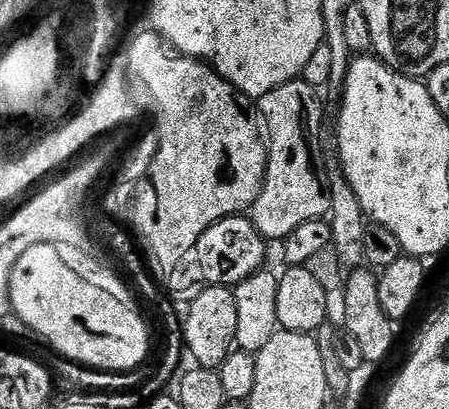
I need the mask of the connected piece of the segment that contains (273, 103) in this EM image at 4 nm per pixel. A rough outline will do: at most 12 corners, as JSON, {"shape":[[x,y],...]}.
{"shape":[[295,80],[257,99],[266,179],[248,217],[267,240],[329,215],[322,102]]}

